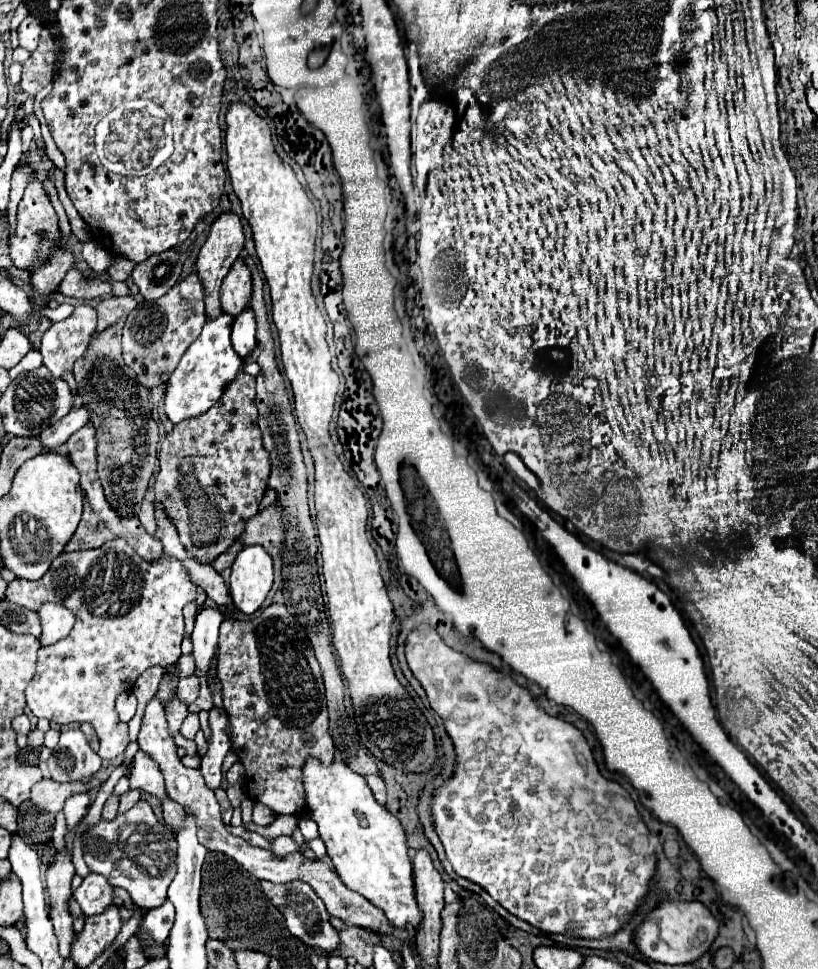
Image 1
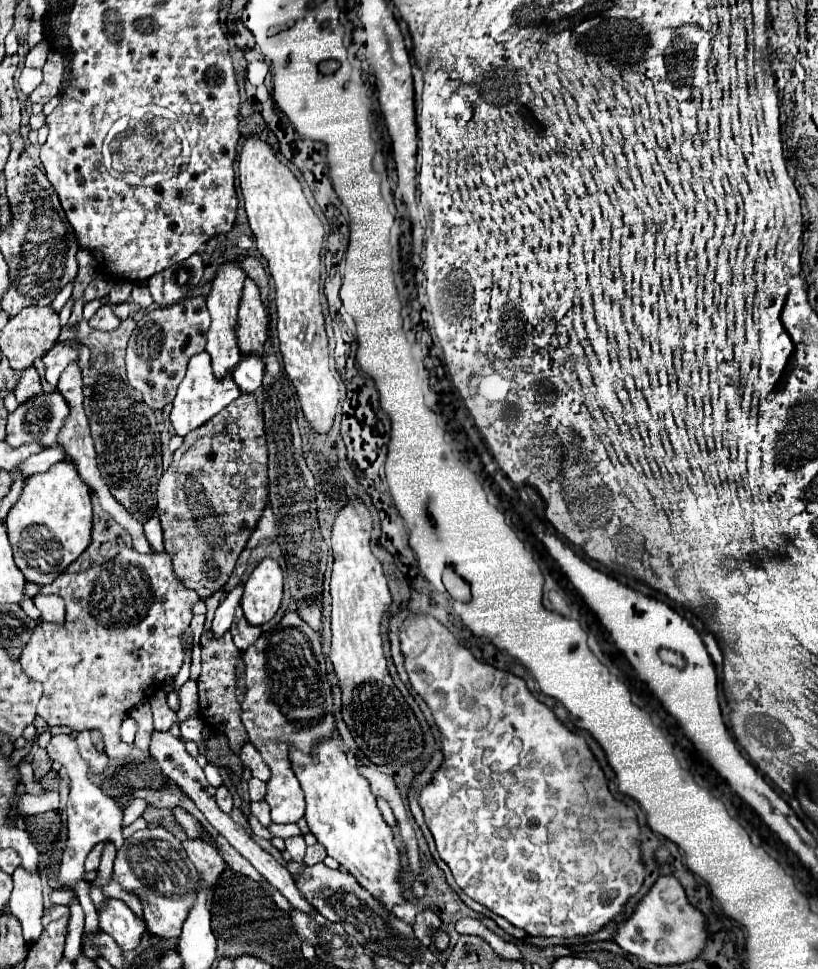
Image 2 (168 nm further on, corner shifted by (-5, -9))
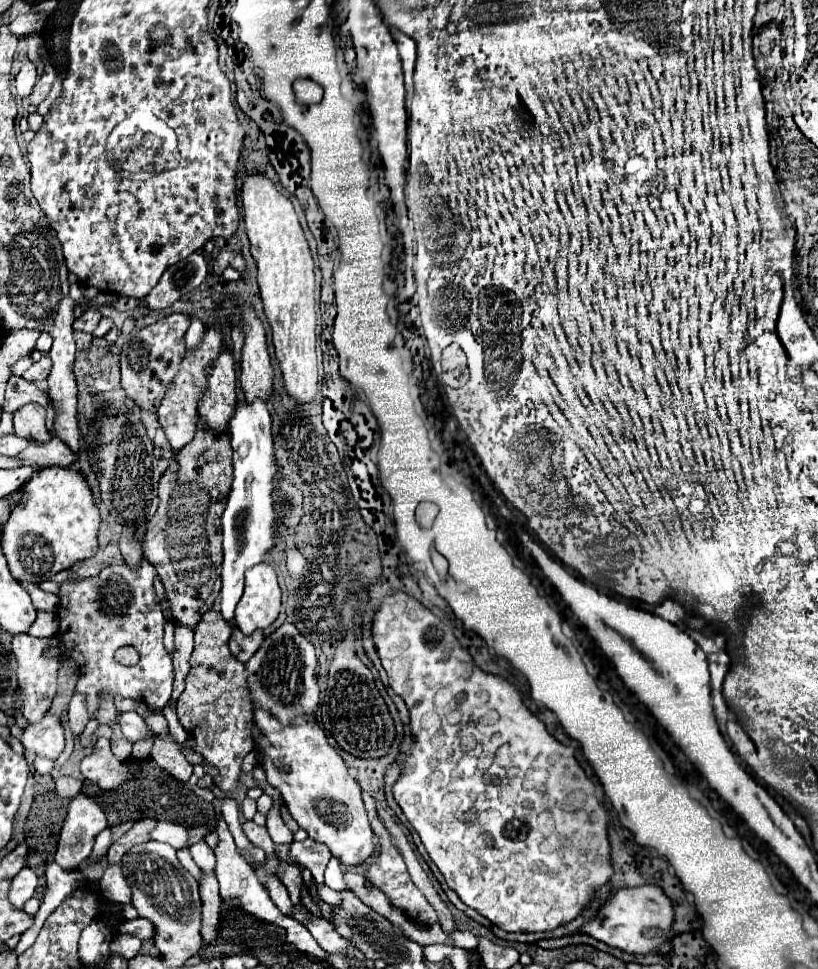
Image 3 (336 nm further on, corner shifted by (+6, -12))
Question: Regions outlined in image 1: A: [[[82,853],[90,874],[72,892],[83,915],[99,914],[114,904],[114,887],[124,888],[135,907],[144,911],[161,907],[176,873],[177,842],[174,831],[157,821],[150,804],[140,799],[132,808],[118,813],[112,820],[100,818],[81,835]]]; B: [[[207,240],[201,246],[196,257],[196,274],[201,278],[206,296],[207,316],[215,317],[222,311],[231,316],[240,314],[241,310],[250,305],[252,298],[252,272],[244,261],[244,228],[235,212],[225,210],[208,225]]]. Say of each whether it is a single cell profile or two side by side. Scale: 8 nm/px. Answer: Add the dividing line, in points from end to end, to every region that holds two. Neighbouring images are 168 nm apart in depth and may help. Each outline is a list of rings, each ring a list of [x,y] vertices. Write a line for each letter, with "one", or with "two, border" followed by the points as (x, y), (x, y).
A: two, border (91, 872), (100, 873), (113, 887)
B: two, border (242, 256), (228, 268), (219, 286), (219, 305), (222, 310)

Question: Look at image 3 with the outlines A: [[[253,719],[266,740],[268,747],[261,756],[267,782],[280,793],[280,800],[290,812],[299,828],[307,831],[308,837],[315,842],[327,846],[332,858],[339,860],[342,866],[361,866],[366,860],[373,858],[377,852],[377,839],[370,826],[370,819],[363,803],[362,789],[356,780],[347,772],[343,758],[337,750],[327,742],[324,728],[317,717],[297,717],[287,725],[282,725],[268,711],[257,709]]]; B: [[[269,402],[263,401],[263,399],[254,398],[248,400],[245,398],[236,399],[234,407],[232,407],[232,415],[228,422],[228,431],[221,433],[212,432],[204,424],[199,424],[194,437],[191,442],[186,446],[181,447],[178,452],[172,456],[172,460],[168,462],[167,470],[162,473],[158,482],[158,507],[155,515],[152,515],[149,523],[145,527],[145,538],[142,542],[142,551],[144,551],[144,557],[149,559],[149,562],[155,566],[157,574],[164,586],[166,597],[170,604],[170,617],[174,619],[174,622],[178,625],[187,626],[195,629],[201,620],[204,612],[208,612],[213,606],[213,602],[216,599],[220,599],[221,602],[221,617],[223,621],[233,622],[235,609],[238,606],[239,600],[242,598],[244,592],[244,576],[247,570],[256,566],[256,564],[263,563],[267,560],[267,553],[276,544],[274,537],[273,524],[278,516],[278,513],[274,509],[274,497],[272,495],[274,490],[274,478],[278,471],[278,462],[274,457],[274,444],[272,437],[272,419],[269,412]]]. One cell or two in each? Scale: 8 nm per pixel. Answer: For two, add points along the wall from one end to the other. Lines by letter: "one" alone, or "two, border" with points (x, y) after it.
A: one
B: two, border (229, 430), (232, 470), (230, 492), (219, 518), (223, 557), (218, 598)

